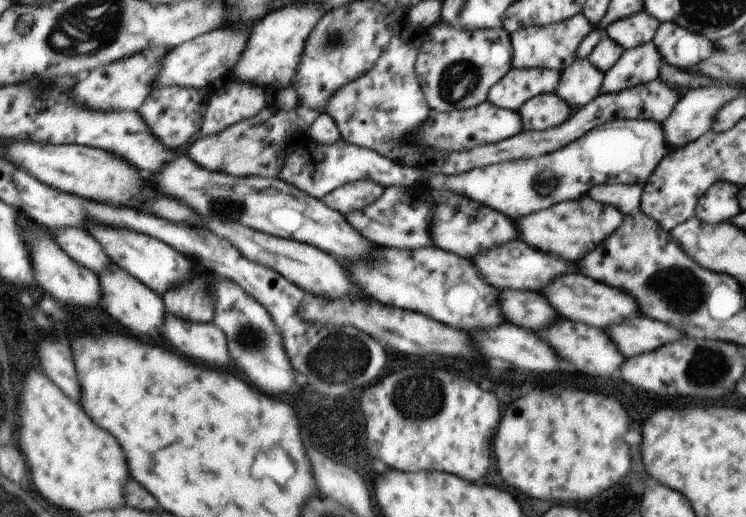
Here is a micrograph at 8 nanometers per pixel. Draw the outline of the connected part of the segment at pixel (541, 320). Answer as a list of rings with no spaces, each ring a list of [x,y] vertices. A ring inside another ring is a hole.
[[[515,290],[501,292],[501,314],[505,314],[509,322],[529,328],[533,332],[549,328],[557,318],[555,310],[541,294],[515,292]]]

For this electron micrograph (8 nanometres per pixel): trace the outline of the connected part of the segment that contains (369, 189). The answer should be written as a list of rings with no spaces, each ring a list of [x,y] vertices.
[[[355,180],[335,188],[333,192],[329,192],[329,196],[323,196],[321,200],[325,200],[325,204],[329,204],[329,208],[333,208],[335,212],[347,214],[365,208],[373,200],[377,200],[381,192],[383,190],[375,186],[373,180]]]

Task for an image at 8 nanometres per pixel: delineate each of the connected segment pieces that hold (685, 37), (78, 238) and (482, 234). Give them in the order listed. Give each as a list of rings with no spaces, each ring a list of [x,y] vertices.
[[[660,22],[651,42],[656,45],[663,61],[678,69],[695,66],[717,51],[712,41],[671,22]]]
[[[63,228],[57,230],[57,243],[79,264],[87,266],[93,272],[103,272],[111,266],[111,258],[103,252],[103,246],[97,242],[93,234],[89,234],[83,228]]]
[[[439,190],[437,194],[433,194],[435,198],[435,210],[433,210],[433,240],[435,242],[433,244],[437,244],[439,248],[445,248],[445,252],[453,252],[457,256],[475,256],[477,248],[483,252],[483,250],[491,250],[519,238],[515,222],[511,222],[504,213],[497,212],[488,205],[479,205],[476,201],[455,192],[449,192],[447,196],[447,192],[447,190]]]

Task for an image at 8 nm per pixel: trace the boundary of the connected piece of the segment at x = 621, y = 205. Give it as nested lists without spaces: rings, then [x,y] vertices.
[[[598,184],[588,192],[589,198],[599,204],[609,204],[617,208],[622,215],[639,209],[642,184]]]

